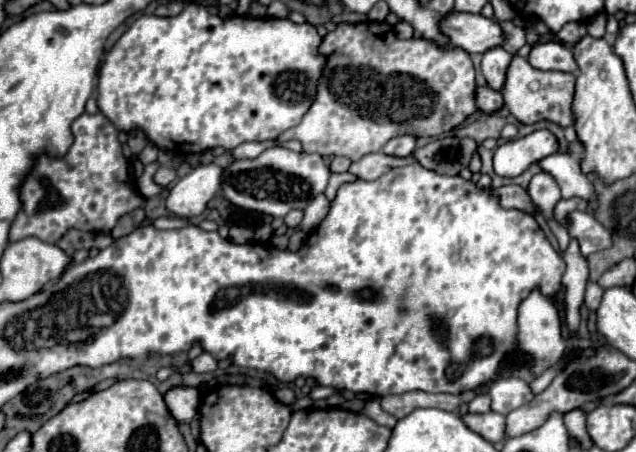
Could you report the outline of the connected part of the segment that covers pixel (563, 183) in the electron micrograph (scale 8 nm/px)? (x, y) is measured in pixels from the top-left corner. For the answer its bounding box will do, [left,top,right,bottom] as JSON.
[538,153,598,209]

